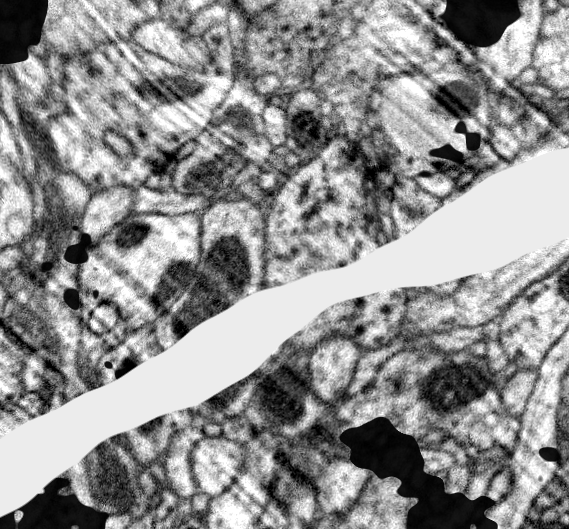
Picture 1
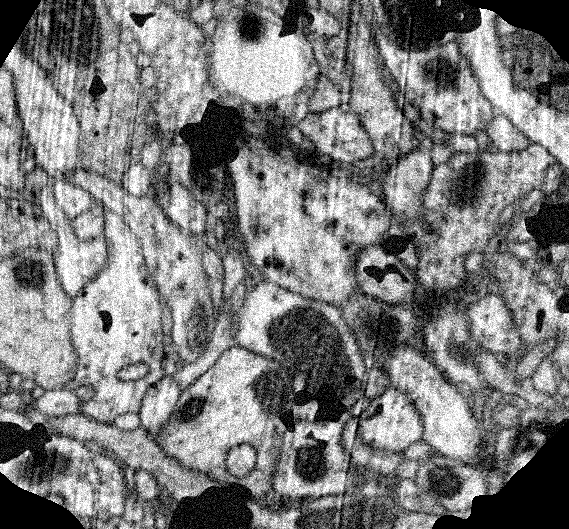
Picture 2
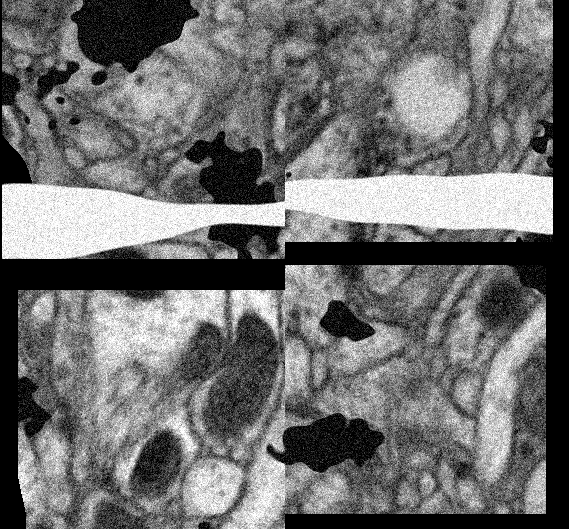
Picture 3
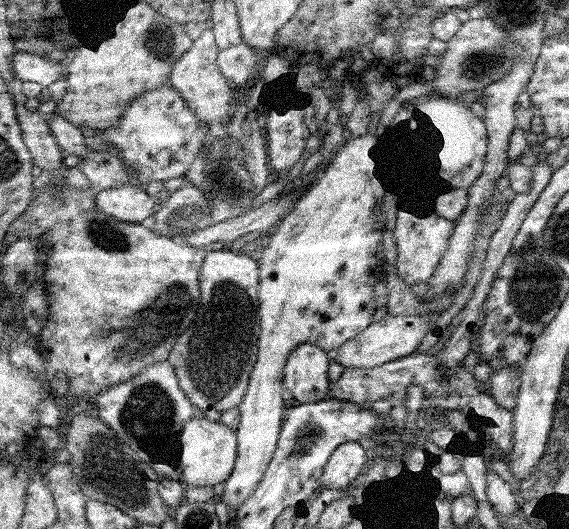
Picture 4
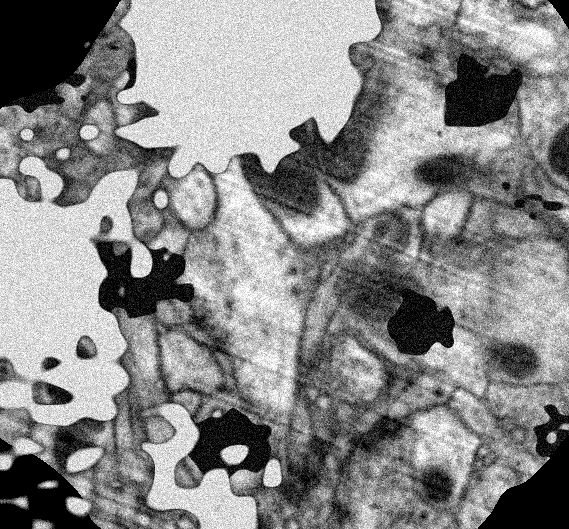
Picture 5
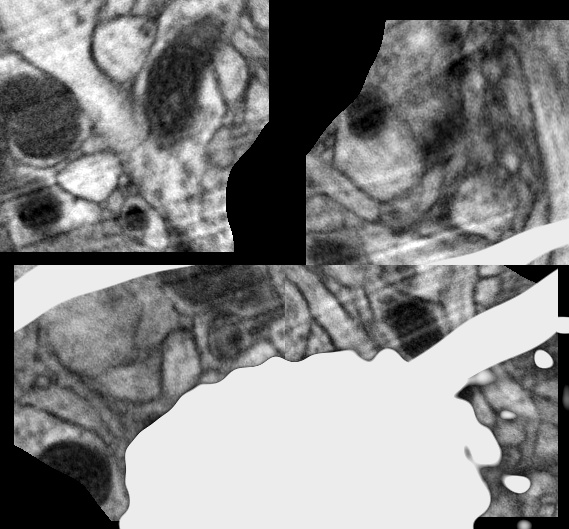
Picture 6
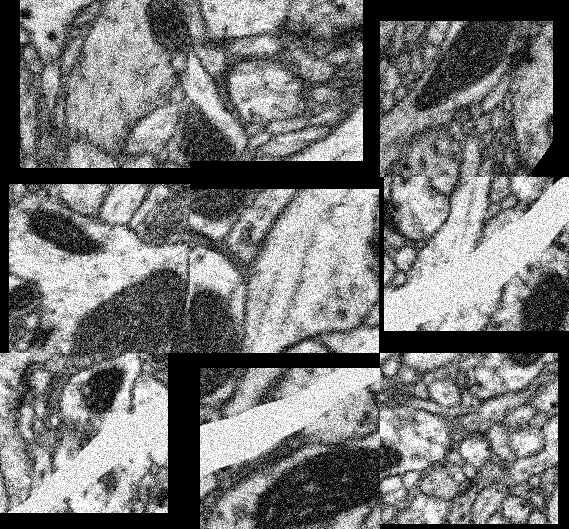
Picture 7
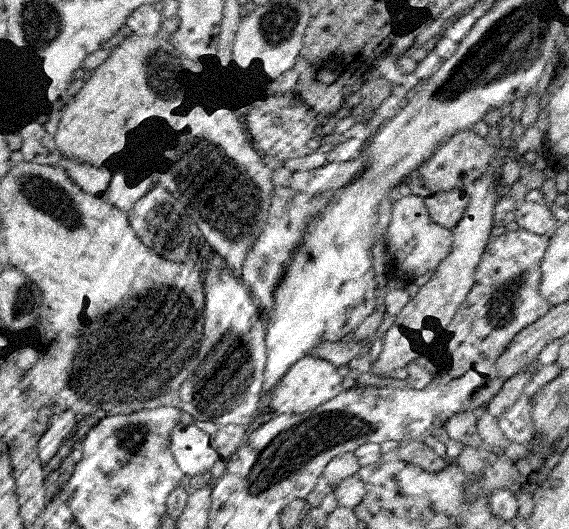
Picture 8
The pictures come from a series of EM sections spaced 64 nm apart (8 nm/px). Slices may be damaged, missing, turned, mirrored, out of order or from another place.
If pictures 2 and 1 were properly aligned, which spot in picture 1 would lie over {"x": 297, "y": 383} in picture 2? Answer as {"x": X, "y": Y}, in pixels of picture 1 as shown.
{"x": 180, "y": 299}

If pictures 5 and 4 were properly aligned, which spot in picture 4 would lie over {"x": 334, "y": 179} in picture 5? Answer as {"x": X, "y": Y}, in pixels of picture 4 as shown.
{"x": 191, "y": 293}

